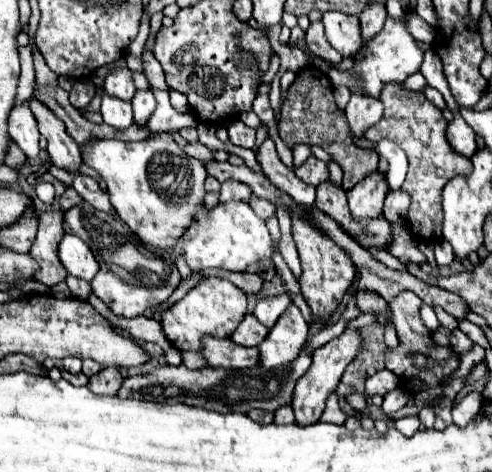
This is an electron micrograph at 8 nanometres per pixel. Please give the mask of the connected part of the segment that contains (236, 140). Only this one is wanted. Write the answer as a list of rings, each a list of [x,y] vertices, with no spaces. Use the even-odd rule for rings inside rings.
[[[240,119],[232,121],[228,125],[228,135],[230,135],[230,141],[234,145],[242,145],[242,147],[250,147],[254,149],[254,139],[256,139],[256,131],[250,129],[248,125],[244,125]]]

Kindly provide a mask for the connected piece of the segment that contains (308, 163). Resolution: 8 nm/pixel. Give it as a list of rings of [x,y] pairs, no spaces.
[[[308,157],[298,169],[294,169],[294,173],[308,185],[320,185],[322,181],[328,179],[328,169],[326,163],[316,159],[316,157]]]

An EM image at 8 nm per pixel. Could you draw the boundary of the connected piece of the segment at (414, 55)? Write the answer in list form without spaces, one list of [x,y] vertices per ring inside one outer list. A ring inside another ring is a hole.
[[[388,15],[384,29],[368,43],[368,49],[364,49],[364,61],[356,61],[350,71],[330,69],[328,77],[330,77],[332,85],[334,87],[346,85],[350,89],[354,89],[356,85],[362,85],[362,89],[366,93],[372,93],[372,97],[380,97],[380,89],[388,81],[404,81],[412,73],[420,71],[422,61],[424,61],[424,51],[420,49],[418,41],[410,35],[410,31],[406,27],[406,19],[408,19],[408,15],[404,15],[402,19],[394,19]]]

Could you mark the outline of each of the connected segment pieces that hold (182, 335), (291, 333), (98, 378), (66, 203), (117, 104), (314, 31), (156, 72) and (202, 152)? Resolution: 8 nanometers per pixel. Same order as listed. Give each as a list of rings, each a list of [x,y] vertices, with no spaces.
[[[208,277],[202,279],[198,285],[194,285],[180,303],[162,313],[160,323],[174,347],[186,351],[198,351],[200,339],[204,335],[214,335],[220,339],[230,337],[232,329],[236,329],[236,325],[242,321],[244,315],[246,315],[246,295],[226,279]]]
[[[290,305],[280,315],[276,325],[270,329],[268,337],[258,345],[260,349],[258,365],[270,371],[292,363],[308,339],[308,327],[310,325],[304,321],[300,309],[296,305]]]
[[[112,365],[112,367],[106,367],[100,373],[92,375],[88,389],[92,393],[98,393],[98,395],[116,395],[122,381],[124,381],[124,377],[120,375],[120,367]]]
[[[70,186],[63,195],[60,197],[60,205],[63,211],[67,211],[75,205],[79,205],[83,202],[78,193]]]
[[[104,93],[102,97],[102,109],[100,109],[104,123],[116,127],[116,129],[128,129],[134,123],[132,117],[132,105],[126,101],[116,101],[114,97],[108,97]]]
[[[316,21],[310,25],[310,29],[306,31],[306,45],[314,55],[318,55],[330,63],[339,64],[343,60],[342,55],[328,45],[328,41],[324,37],[322,21]]]
[[[144,49],[144,71],[142,71],[150,83],[150,89],[168,89],[164,83],[164,71],[160,63],[154,59],[154,53]]]
[[[172,131],[172,137],[174,137],[174,141],[180,145],[180,149],[182,149],[184,153],[188,153],[190,157],[200,159],[200,161],[210,161],[210,159],[212,159],[212,151],[210,151],[208,147],[204,147],[202,143],[190,143],[190,141],[182,139],[178,131]]]

